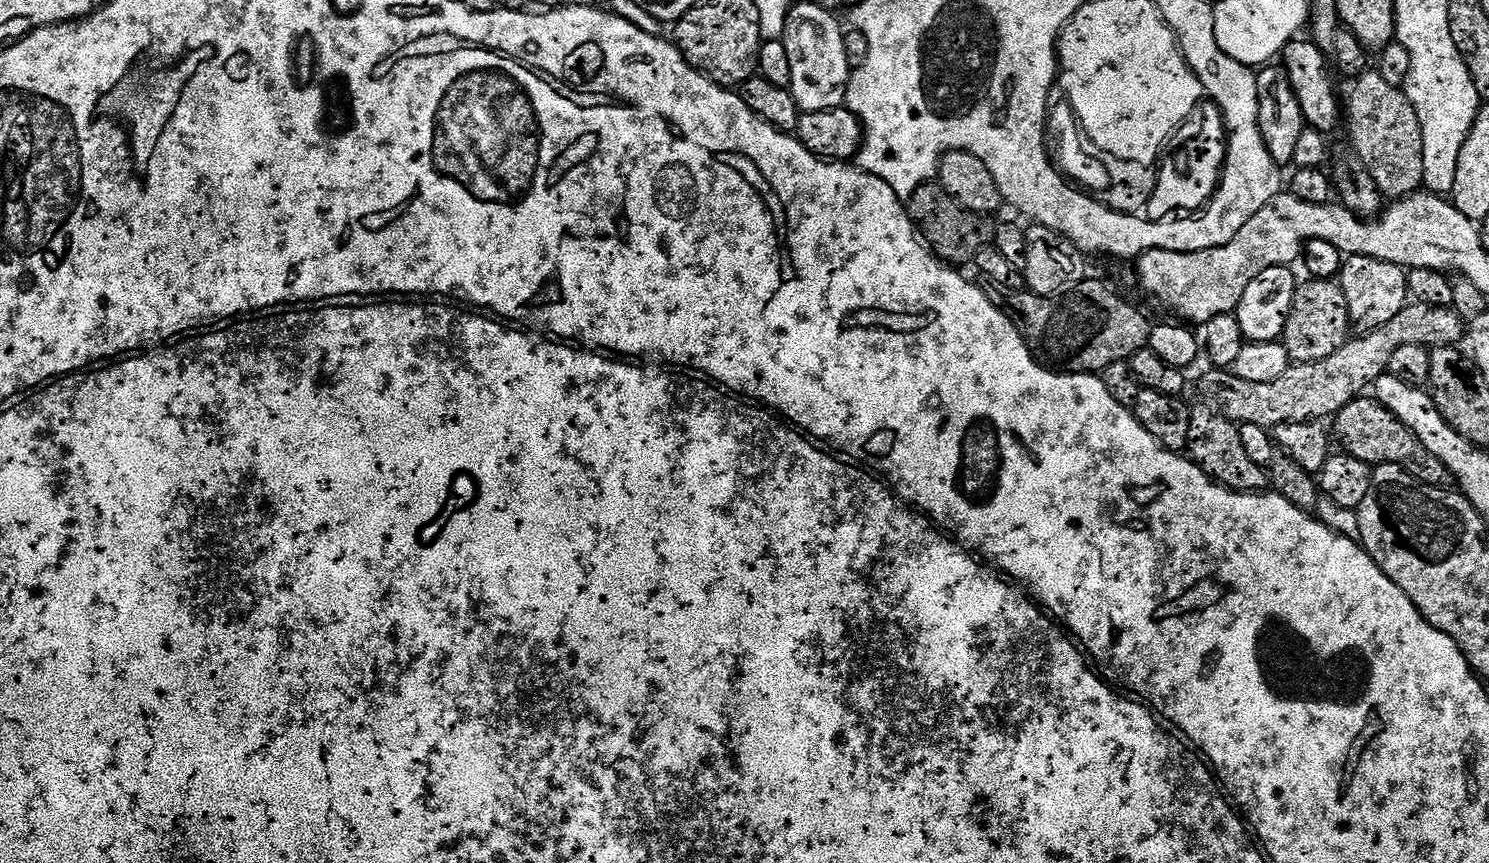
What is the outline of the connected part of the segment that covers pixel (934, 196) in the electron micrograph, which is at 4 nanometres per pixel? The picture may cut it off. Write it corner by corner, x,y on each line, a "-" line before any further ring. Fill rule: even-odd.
938,182
922,184
914,194
907,197
906,207
908,217
916,225
917,233
925,245
930,249
937,260
949,266
961,266
960,264
971,265
975,261
976,255
984,248
989,247
995,241
997,225
991,224
993,221
986,216
979,216
976,212
966,210

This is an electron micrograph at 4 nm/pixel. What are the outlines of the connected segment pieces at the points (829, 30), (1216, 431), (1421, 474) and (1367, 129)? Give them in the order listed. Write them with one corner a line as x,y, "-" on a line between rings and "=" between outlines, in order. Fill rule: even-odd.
793,3
786,22
782,25
782,39
786,46
786,55
790,58
790,82
792,97
800,107
801,113
814,110
839,108
845,103
848,94
850,69
846,62
845,29
820,4
=
1199,403
1191,405
1187,455
1221,488
1229,488
1232,492
1263,493
1270,484
1267,467
1252,461
1250,454
1246,454
1246,449
1242,447
1240,425
1220,415
1211,404
=
1368,398
1351,400
1345,408
1335,413
1336,432
1334,428
1334,436
1335,439
1336,436
1340,439
1341,446
1339,447
1345,453
1361,459
1368,465
1396,464
1399,468
1405,468
1413,478
1424,484
1435,488
1451,489
1454,481
1448,467
1435,454
1430,454
1430,450
1426,450
1426,446
1418,442
1415,434
1402,421
1394,418
1394,414
1390,414
1390,410
1386,410
1379,400
1364,399
=
1369,70
1351,81
1352,93
1346,96
1346,128
1352,139
1351,151
1362,158
1366,170
1370,170
1370,178
1378,182
1378,190
1389,201
1395,202
1421,191
1424,182
1424,147
1422,146
1422,126
1418,122
1418,114
1404,93
1403,88
1390,86
1386,78
1378,70

